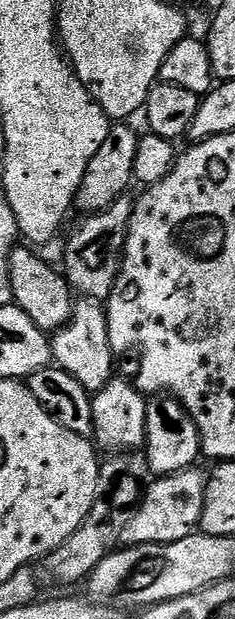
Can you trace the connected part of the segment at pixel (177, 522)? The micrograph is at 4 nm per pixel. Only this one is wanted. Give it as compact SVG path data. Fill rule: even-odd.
M193 466L175 475L155 478L145 488L147 491L142 504L131 513L130 520L123 527L121 524L121 542L127 547L160 545L172 541L184 541L184 537L195 534L202 526L202 515L206 512L206 492L208 490L207 472L198 470L197 466Z

